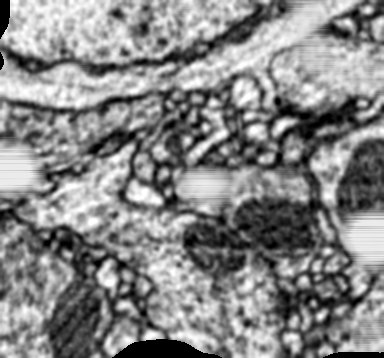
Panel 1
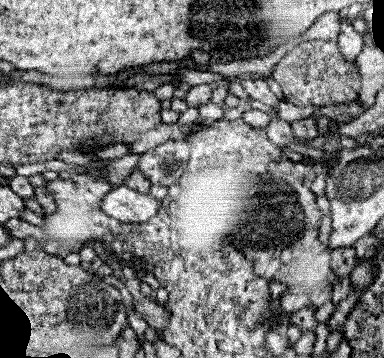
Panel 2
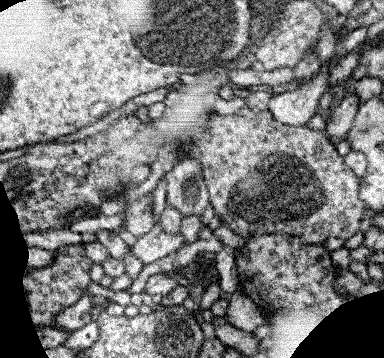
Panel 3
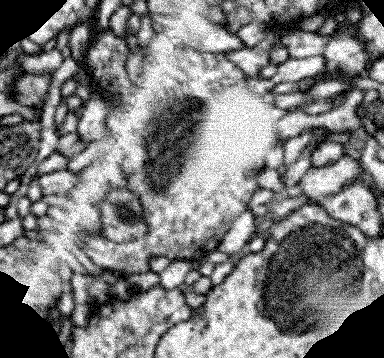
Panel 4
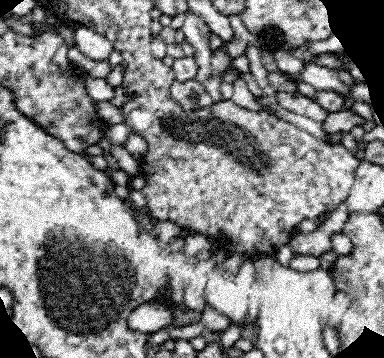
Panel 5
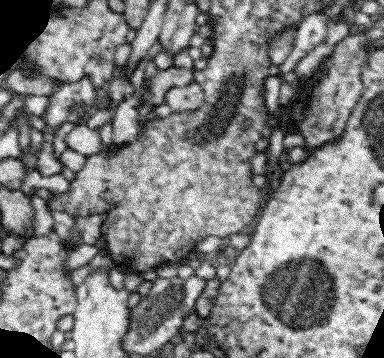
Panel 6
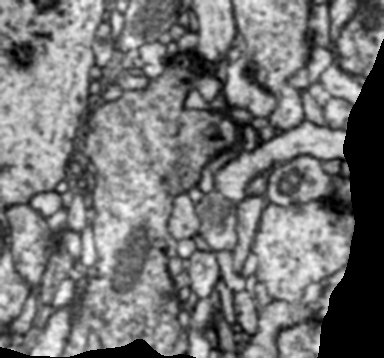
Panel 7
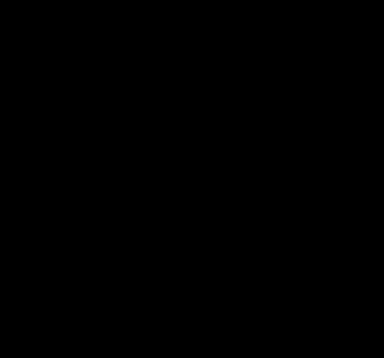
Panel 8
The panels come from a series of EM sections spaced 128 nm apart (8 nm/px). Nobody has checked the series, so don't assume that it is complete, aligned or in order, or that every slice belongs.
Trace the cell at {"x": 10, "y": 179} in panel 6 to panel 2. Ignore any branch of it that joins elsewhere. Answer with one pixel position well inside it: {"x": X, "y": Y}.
{"x": 320, "y": 295}

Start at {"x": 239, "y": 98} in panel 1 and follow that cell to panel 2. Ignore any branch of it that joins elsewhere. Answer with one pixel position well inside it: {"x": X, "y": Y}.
{"x": 256, "y": 87}

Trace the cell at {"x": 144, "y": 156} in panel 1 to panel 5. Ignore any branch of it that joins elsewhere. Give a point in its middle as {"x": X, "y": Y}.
{"x": 184, "y": 69}

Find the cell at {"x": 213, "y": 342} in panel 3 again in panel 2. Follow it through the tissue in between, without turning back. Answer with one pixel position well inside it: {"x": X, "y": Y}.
{"x": 128, "y": 344}

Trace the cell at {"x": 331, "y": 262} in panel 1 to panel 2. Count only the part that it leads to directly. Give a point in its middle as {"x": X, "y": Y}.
{"x": 344, "y": 262}

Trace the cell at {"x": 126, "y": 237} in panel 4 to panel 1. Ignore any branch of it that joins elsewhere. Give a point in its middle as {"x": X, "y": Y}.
{"x": 171, "y": 149}

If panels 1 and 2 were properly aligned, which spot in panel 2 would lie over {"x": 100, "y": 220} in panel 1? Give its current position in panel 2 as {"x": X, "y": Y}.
{"x": 109, "y": 229}

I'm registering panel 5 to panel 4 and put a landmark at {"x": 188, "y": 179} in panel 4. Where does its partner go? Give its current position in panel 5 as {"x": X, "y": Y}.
{"x": 214, "y": 162}

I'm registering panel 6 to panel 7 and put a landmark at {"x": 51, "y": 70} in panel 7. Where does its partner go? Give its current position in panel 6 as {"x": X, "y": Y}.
{"x": 273, "y": 279}

